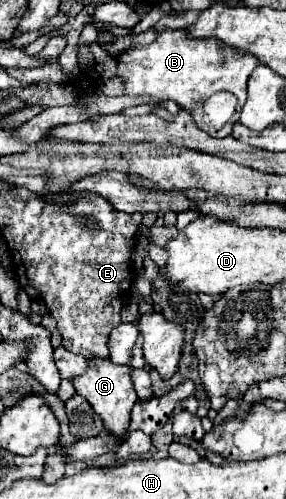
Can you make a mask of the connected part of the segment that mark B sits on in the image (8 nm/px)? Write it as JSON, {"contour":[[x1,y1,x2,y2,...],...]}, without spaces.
{"contour":[[165,30,151,44,135,44,123,54,117,56,117,76,123,80,123,96,131,98,151,98,151,100,173,100,183,110,189,110,195,124,205,130,209,136,225,138,231,134,233,124,239,120,241,106,247,100,247,80,255,66,257,58,249,58,249,54,233,54,233,50,225,50,221,42,185,38,185,30]]}

